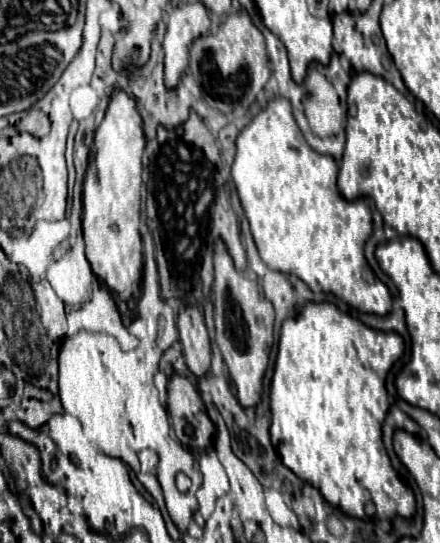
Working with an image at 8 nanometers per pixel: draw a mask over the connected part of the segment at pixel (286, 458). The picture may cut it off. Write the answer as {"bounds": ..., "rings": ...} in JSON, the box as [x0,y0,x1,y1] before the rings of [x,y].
{"bounds":[271,303,415,519],"rings":[[[309,303],[301,309],[301,315],[293,317],[293,319],[285,319],[283,327],[281,327],[281,339],[279,339],[279,351],[277,351],[277,363],[275,363],[275,373],[271,379],[271,441],[275,445],[275,451],[281,459],[281,463],[291,469],[297,477],[301,477],[303,481],[311,483],[315,489],[319,489],[319,493],[323,495],[323,499],[333,505],[339,507],[345,515],[349,517],[357,517],[363,519],[365,517],[365,505],[367,501],[373,501],[377,507],[377,519],[393,519],[393,517],[403,517],[409,519],[415,513],[415,495],[409,487],[405,487],[399,479],[399,475],[395,473],[395,469],[391,467],[389,455],[385,451],[382,439],[383,421],[385,415],[389,411],[389,401],[387,401],[387,389],[385,389],[385,377],[389,373],[389,369],[393,367],[393,363],[403,355],[403,339],[397,333],[381,333],[381,331],[373,331],[369,327],[365,327],[361,321],[349,317],[347,313],[339,311],[335,305],[331,303]]]}

